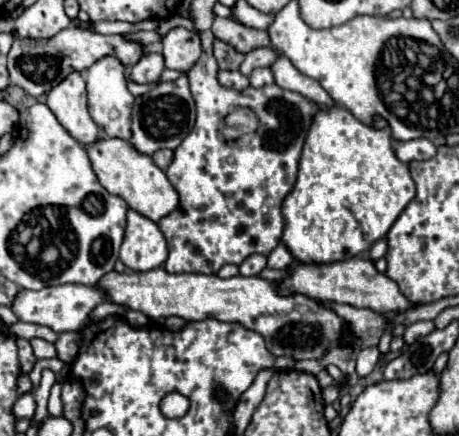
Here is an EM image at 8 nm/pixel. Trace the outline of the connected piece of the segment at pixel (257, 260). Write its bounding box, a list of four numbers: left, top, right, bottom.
[240,253,266,275]

